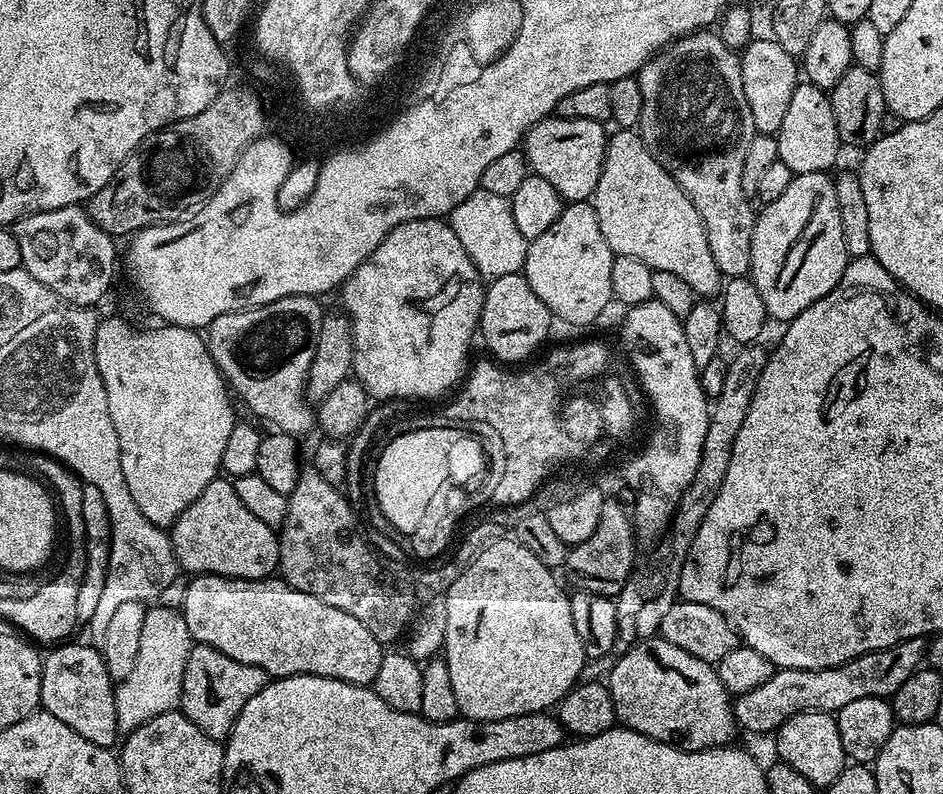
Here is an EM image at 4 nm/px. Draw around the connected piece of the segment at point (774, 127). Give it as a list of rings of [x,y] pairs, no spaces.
[[[771,38],[749,40],[739,57],[742,90],[746,90],[746,102],[750,106],[750,114],[754,114],[756,131],[760,134],[775,134],[782,126],[782,118],[786,118],[790,97],[794,95],[798,83],[797,57],[786,54],[786,50],[782,50],[782,46],[778,46],[778,42]]]

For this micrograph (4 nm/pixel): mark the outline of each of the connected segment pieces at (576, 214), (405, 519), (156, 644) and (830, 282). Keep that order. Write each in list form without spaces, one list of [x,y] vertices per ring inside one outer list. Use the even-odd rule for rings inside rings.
[[[568,202],[559,218],[529,243],[522,275],[530,282],[530,290],[546,302],[557,321],[592,324],[614,300],[610,286],[613,255],[591,203]]]
[[[425,426],[394,438],[386,446],[374,474],[374,490],[389,529],[395,524],[400,524],[400,528],[416,528],[416,520],[420,520],[424,504],[432,500],[436,484],[444,480],[445,453],[451,448],[454,439],[455,432],[435,432],[431,426]]]
[[[166,606],[149,607],[145,611],[141,645],[138,646],[134,667],[115,687],[115,713],[121,735],[128,735],[150,718],[175,711],[179,707],[182,678],[185,676],[186,661],[193,647],[194,641],[181,611]]]
[[[828,172],[793,175],[790,187],[759,209],[750,242],[750,279],[773,321],[791,322],[840,284],[850,257],[838,218],[836,182]]]

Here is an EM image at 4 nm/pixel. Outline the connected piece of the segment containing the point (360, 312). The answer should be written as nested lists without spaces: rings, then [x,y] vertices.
[[[433,218],[430,220],[407,220],[405,224],[398,225],[347,276],[338,289],[340,304],[345,308],[341,309],[347,313],[352,322],[352,372],[354,373],[355,380],[368,391],[369,397],[373,401],[380,400],[376,402],[388,402],[384,400],[428,400],[431,396],[442,395],[443,392],[449,391],[448,393],[451,393],[461,383],[462,377],[466,372],[464,359],[468,356],[468,347],[472,344],[472,335],[475,337],[478,332],[480,311],[484,305],[484,290],[485,285],[482,283],[482,277],[476,271],[474,262],[470,262],[466,250],[462,250],[462,242],[458,242],[458,234],[454,234],[451,224],[445,222],[443,219]]]

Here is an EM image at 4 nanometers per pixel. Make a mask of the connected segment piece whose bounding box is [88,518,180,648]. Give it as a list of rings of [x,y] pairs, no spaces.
[[[114,518],[110,524],[110,548],[102,591],[99,592],[90,616],[89,641],[99,648],[105,642],[107,624],[118,607],[127,602],[152,602],[180,572],[172,539],[165,529],[160,529],[146,518]]]

